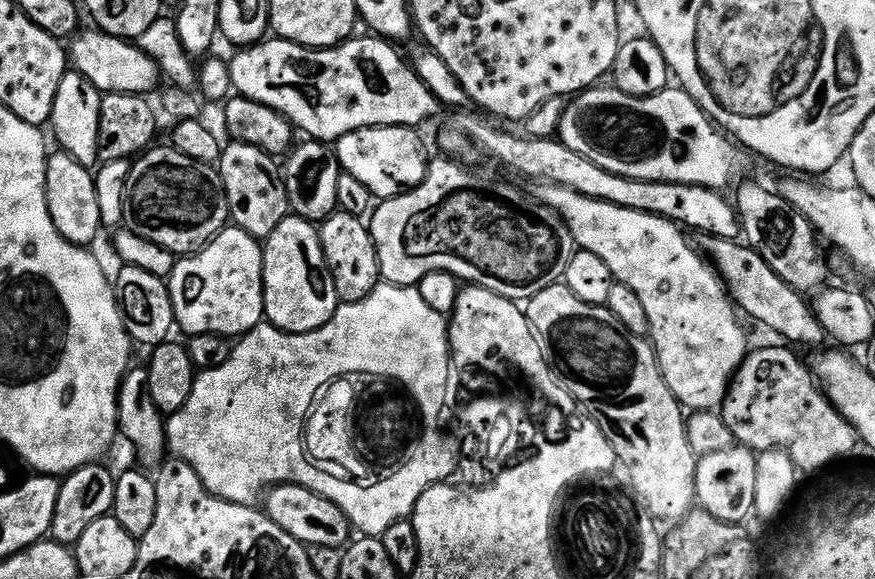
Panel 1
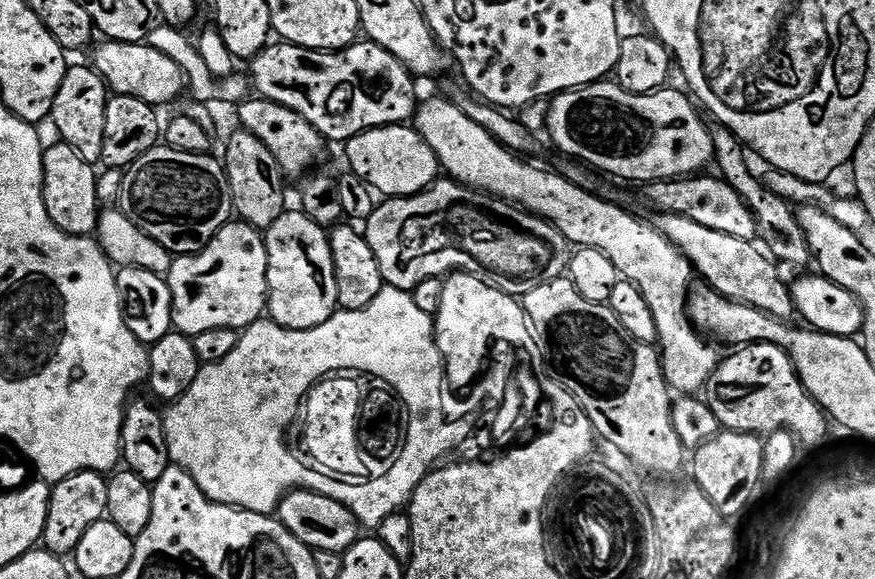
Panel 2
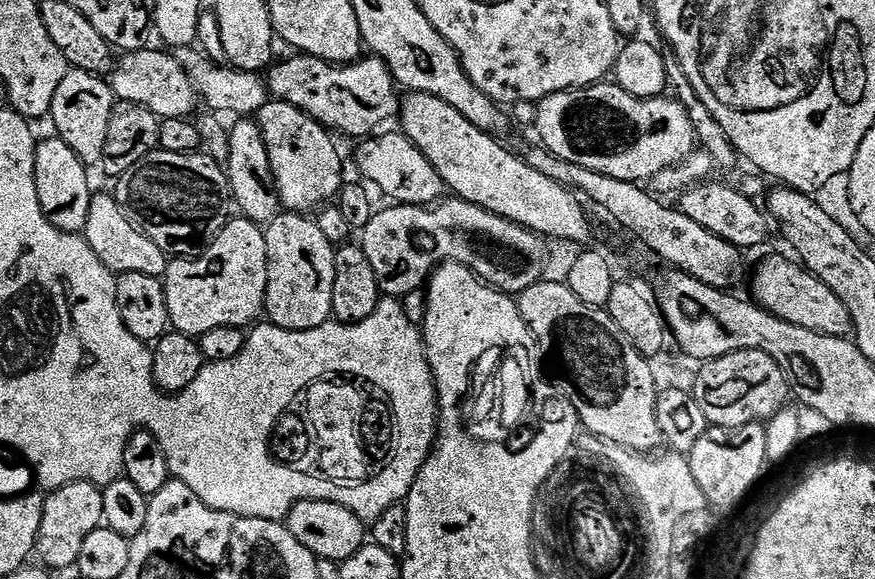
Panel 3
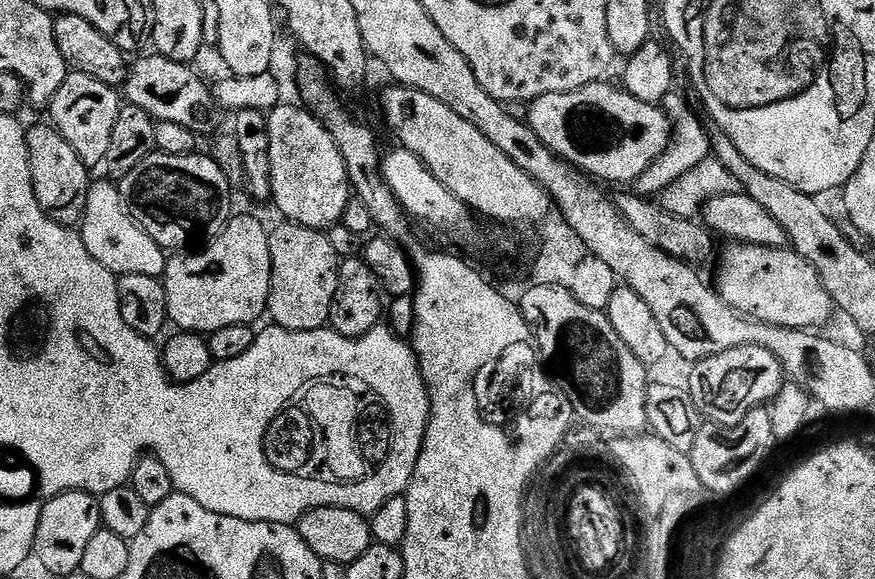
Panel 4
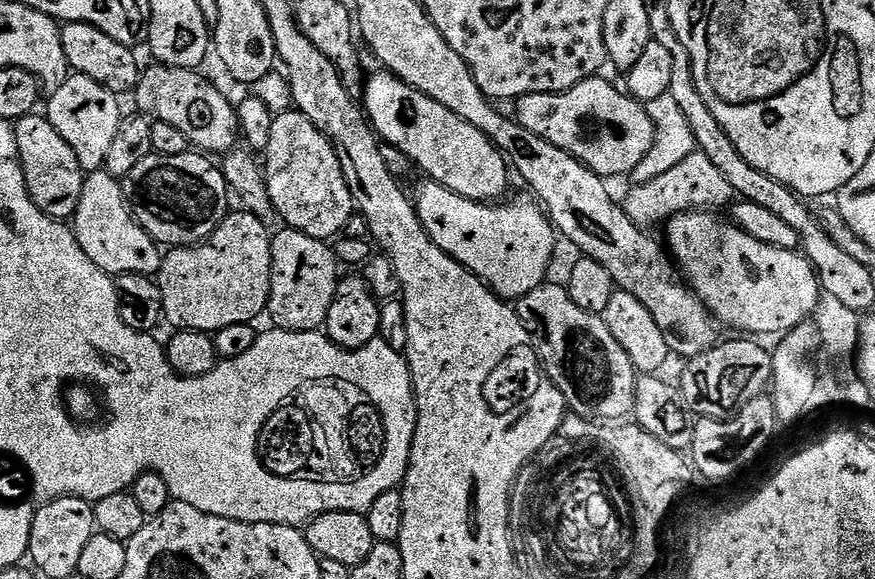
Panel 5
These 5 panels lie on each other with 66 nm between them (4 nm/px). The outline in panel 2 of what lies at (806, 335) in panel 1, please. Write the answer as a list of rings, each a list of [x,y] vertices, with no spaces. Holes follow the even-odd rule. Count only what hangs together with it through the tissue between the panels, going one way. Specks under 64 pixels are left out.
[[[661,212],[655,218],[656,229],[692,263],[693,273],[699,279],[701,276],[704,279],[701,281],[713,292],[720,293],[728,300],[762,310],[767,316],[775,316],[778,320],[788,322],[793,319],[792,293],[786,284],[784,286],[779,272],[781,269],[753,241],[730,238],[730,234],[718,234],[718,230],[698,226],[698,222],[678,214]]]

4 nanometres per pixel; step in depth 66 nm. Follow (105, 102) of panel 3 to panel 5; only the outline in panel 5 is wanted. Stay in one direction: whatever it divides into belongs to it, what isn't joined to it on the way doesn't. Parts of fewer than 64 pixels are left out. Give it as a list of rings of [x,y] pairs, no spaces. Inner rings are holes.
[[[72,74],[49,96],[52,97],[48,100],[46,115],[54,130],[58,130],[58,134],[66,138],[70,150],[74,150],[74,155],[84,167],[85,173],[101,171],[122,119],[120,104],[116,101],[119,100],[117,93],[106,90],[106,86],[98,86],[94,78]]]

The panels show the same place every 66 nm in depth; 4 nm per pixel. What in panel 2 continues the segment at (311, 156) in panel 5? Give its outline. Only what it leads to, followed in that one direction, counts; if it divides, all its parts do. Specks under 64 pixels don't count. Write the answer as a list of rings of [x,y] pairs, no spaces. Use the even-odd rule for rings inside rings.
[[[249,98],[239,105],[238,112],[240,112],[239,127],[245,132],[254,134],[254,138],[258,138],[262,146],[266,146],[270,154],[274,154],[274,162],[278,162],[280,171],[285,177],[303,177],[311,169],[308,167],[324,152],[326,141],[320,132],[314,130],[314,126],[310,126],[310,122],[302,118],[302,114],[278,102],[270,102],[263,98]]]

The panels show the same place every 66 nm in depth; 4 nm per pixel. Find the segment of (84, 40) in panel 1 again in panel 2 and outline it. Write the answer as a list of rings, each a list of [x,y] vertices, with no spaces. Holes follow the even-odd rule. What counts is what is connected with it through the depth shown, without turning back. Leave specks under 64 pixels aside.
[[[108,40],[97,50],[94,67],[115,95],[142,98],[142,102],[153,106],[168,104],[176,99],[179,101],[180,91],[183,93],[186,88],[184,75],[178,65],[170,62],[166,54],[154,50],[146,42],[127,44],[117,40]]]

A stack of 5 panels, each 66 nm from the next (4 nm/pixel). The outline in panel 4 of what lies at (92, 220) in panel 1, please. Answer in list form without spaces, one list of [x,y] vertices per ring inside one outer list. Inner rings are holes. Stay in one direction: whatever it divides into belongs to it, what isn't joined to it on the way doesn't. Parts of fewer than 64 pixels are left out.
[[[44,124],[37,128],[29,127],[26,132],[34,194],[38,198],[38,206],[42,206],[42,210],[51,220],[58,222],[63,228],[72,228],[79,225],[84,218],[90,170],[84,165],[82,158],[74,154],[70,142],[66,142],[66,138],[62,138],[55,128]]]

